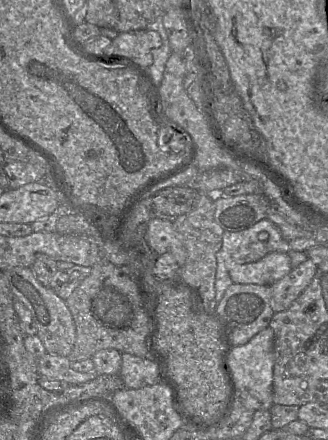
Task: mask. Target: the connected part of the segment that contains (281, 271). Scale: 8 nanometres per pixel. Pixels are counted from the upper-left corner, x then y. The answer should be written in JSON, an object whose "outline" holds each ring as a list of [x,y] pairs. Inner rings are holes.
{"outline":[[[271,252],[255,262],[230,263],[228,273],[236,284],[272,285],[290,271],[288,253]]]}

